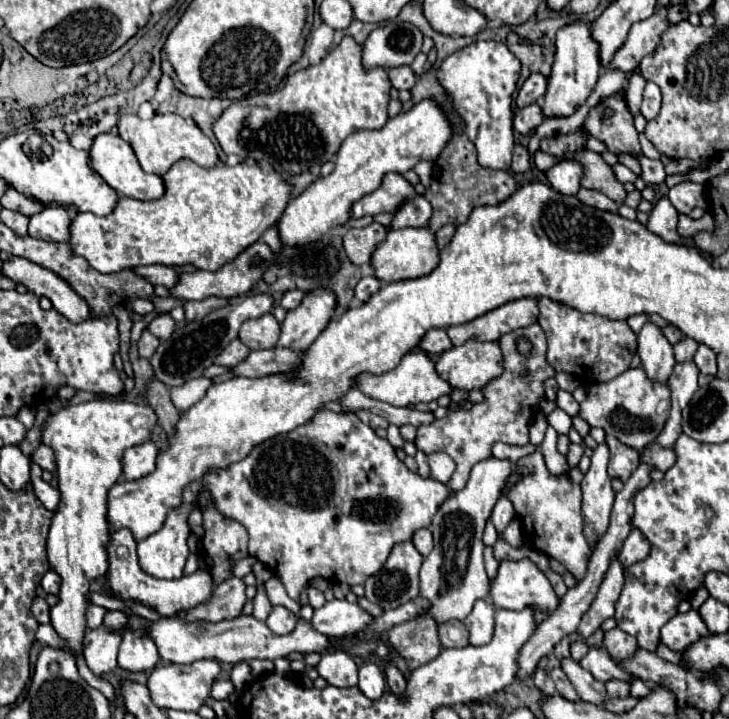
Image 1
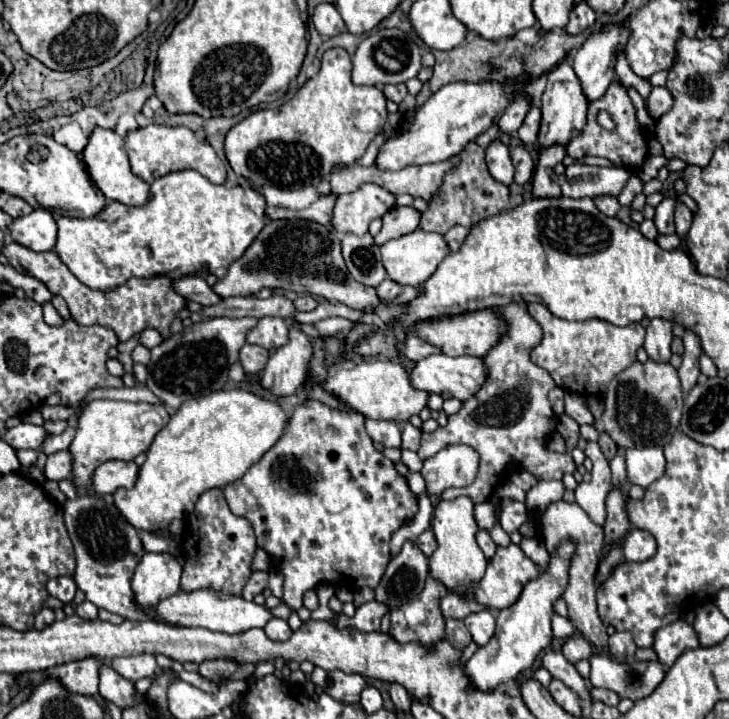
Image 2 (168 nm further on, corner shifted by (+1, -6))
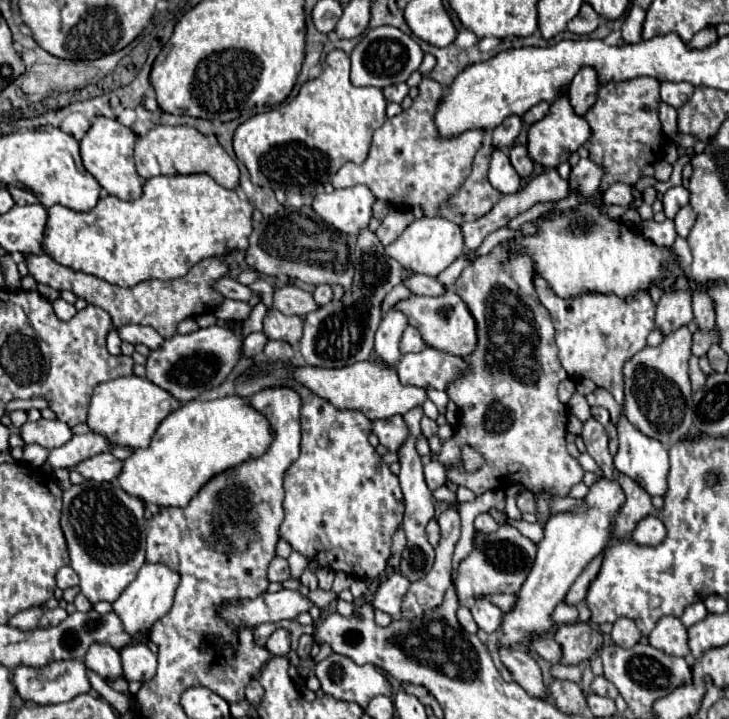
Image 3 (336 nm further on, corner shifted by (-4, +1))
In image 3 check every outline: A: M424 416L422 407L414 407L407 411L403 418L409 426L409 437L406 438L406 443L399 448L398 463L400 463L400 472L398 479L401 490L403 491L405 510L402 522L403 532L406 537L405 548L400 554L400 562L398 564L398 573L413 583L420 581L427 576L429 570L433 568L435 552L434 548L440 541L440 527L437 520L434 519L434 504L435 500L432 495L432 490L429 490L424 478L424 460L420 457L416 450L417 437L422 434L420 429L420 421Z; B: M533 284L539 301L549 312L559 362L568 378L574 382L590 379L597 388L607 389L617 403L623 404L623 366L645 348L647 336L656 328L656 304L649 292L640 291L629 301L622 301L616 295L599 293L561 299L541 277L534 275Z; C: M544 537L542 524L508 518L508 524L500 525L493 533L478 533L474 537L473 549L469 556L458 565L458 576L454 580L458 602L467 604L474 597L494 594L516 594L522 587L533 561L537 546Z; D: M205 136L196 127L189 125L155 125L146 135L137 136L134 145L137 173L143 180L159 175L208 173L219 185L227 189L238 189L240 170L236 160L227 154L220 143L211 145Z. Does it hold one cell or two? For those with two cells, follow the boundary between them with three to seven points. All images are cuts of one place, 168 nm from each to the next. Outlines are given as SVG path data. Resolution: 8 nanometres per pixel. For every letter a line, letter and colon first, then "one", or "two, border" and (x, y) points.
A: two, border (433, 517), (425, 527), (426, 537), (433, 548)
B: one
C: two, border (508, 524), (513, 525), (535, 544)
D: one

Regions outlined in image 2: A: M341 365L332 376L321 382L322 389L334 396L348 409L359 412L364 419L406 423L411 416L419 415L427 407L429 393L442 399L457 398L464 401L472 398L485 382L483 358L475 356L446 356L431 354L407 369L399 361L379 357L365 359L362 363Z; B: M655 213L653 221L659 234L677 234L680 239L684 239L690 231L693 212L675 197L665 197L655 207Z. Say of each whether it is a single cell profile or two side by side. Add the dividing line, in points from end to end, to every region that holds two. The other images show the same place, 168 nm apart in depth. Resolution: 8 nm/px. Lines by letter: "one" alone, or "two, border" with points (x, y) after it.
A: two, border (408, 369), (409, 383), (417, 389), (429, 392)
B: two, border (677, 200), (674, 206), (675, 233)

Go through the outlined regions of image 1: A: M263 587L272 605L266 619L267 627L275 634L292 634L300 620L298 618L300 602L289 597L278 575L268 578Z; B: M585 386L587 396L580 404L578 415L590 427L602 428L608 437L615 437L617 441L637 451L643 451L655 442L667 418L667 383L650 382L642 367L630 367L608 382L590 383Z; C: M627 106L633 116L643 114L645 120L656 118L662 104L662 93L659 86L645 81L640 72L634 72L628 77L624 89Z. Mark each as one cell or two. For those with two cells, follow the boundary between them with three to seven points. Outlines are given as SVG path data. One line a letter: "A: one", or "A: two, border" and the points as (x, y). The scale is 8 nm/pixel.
A: two, border (272, 605), (280, 604), (297, 615)
B: one
C: two, border (646, 81), (641, 95), (640, 112)

